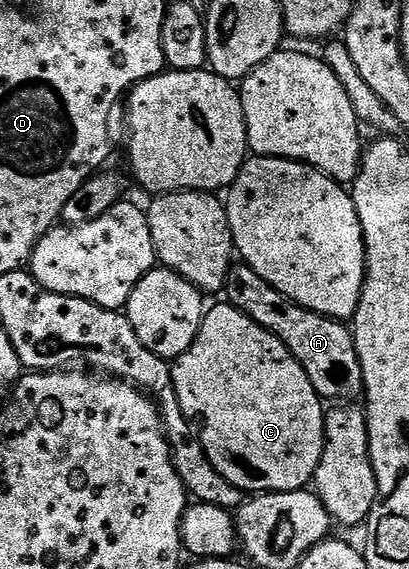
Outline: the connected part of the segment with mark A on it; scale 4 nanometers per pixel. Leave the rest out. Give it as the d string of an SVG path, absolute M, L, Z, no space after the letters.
M245 263L231 264L226 276L224 297L228 304L239 309L248 319L252 319L260 327L268 330L273 337L279 337L285 343L288 351L300 363L300 367L304 367L308 379L312 379L312 387L319 397L327 402L334 401L330 403L350 403L353 402L350 401L353 397L361 398L363 396L362 368L360 359L356 355L354 334L343 322L336 321L332 317L324 317L319 313L311 313L301 305L295 305L284 294L277 293L264 279L260 279L260 275L256 275L256 271L252 271Z

